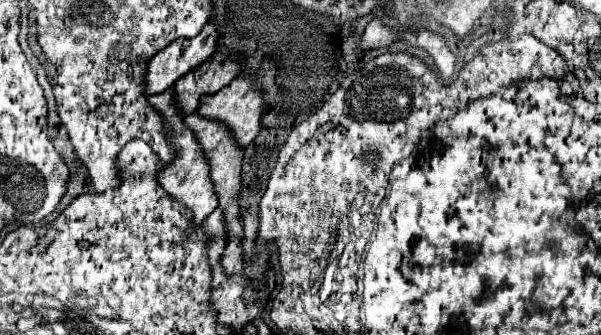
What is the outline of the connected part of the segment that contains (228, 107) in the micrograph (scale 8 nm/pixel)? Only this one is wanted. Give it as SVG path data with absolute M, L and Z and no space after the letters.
M241 75L241 77L235 77L235 79L233 79L227 87L223 87L219 93L203 97L197 111L199 111L199 115L203 115L203 117L209 117L209 119L227 123L227 125L233 129L235 139L239 141L239 145L249 145L249 143L255 141L255 137L257 137L259 131L261 131L263 89L261 89L259 85L253 85L249 77L245 79L245 75Z

